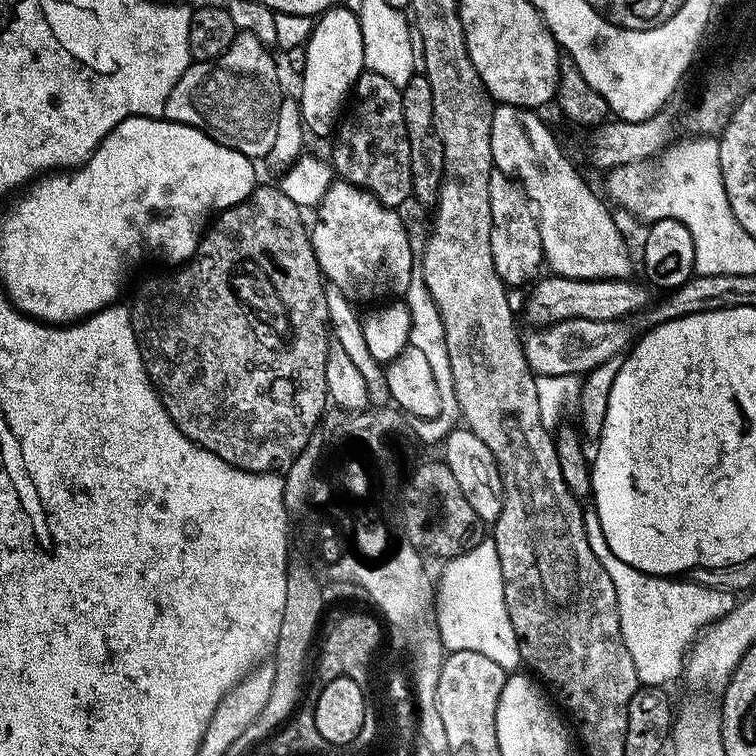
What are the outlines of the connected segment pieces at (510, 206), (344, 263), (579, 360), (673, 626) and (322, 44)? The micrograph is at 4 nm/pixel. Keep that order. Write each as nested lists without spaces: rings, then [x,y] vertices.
[[[499,170],[491,174],[491,258],[495,272],[505,285],[524,283],[532,274],[532,268],[543,263],[539,228],[528,208],[525,192],[513,177]]]
[[[337,179],[333,181],[329,189],[326,191],[325,195],[321,199],[320,203],[316,208],[316,213],[318,213],[318,219],[312,222],[310,228],[310,235],[312,237],[312,249],[315,250],[315,258],[320,266],[320,271],[325,279],[342,290],[342,294],[347,300],[352,301],[355,304],[362,304],[362,302],[368,302],[370,300],[376,300],[372,302],[378,302],[381,300],[402,300],[407,297],[406,292],[410,288],[412,282],[412,276],[414,280],[414,273],[416,270],[416,256],[413,252],[412,254],[412,238],[408,235],[407,225],[405,221],[402,222],[400,218],[400,212],[392,208],[385,207],[384,204],[380,204],[377,199],[374,199],[369,192],[363,191],[361,188],[355,187],[350,183],[346,183],[342,179]]]
[[[572,317],[536,328],[524,336],[523,350],[531,371],[539,376],[585,375],[606,362],[616,352],[629,347],[632,337],[630,330],[619,320],[592,320],[584,317]]]
[[[585,515],[584,532],[598,562],[602,562],[604,572],[610,574],[616,587],[614,611],[620,619],[626,650],[630,650],[630,658],[634,658],[635,679],[640,679],[639,683],[644,686],[667,685],[667,680],[675,676],[677,679],[683,673],[686,657],[697,639],[692,633],[692,583],[680,578],[650,576],[622,562],[622,558],[610,550],[602,520],[596,516]]]
[[[337,6],[320,13],[304,45],[306,62],[300,84],[300,119],[305,129],[316,136],[331,137],[346,108],[353,86],[361,72],[365,71],[363,60],[363,34],[357,13],[351,8]]]

